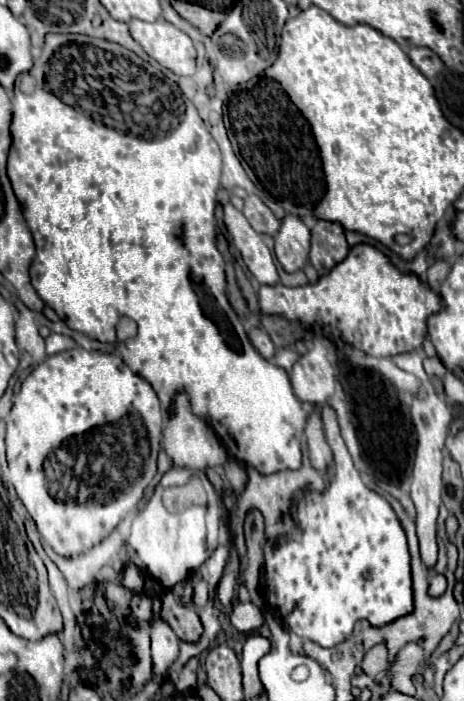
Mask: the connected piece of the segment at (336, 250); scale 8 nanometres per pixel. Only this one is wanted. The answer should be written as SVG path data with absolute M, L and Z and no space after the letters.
M317 220L311 228L311 264L319 274L329 272L347 256L347 242L341 224Z

